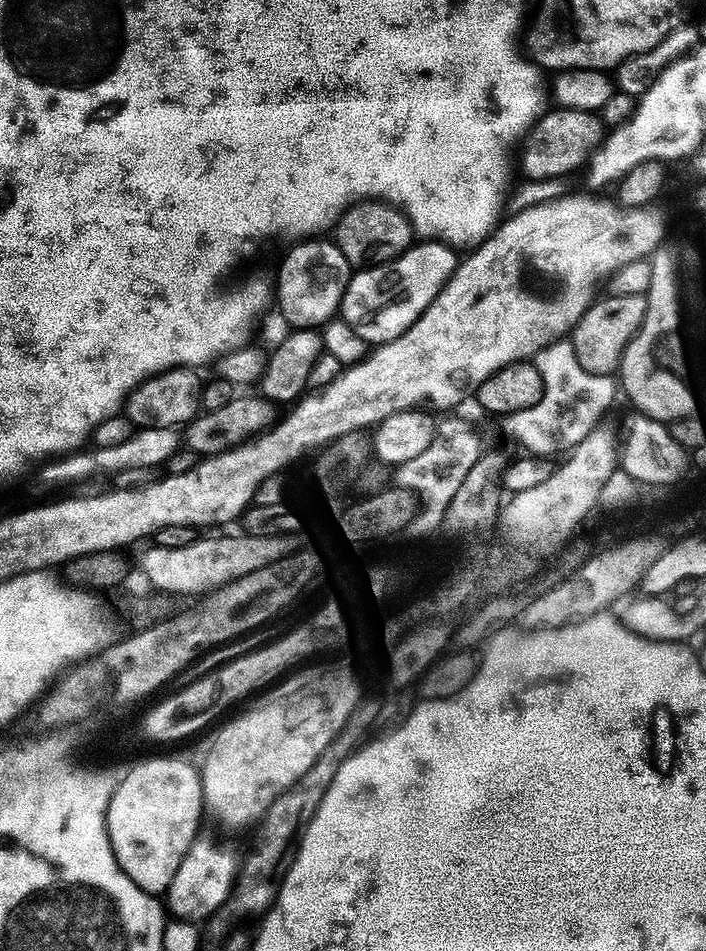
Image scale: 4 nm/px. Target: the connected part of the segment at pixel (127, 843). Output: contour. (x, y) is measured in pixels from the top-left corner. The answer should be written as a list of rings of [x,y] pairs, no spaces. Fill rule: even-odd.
[[[156,756],[133,768],[131,765],[130,774],[112,789],[112,796],[108,799],[108,837],[118,866],[143,892],[167,893],[170,882],[174,882],[174,874],[178,874],[178,866],[182,866],[182,858],[186,858],[192,845],[197,843],[200,816],[200,774],[195,767],[192,769],[186,761],[175,760],[172,756]]]

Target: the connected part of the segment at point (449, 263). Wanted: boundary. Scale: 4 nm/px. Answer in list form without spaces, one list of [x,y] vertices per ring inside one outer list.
[[[416,243],[385,264],[353,271],[344,285],[339,315],[369,345],[379,346],[401,336],[424,312],[427,301],[435,298],[436,287],[443,284],[457,266],[458,256],[451,247]]]

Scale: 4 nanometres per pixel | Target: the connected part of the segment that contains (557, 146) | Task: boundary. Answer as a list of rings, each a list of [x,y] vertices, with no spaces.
[[[563,110],[545,111],[540,119],[532,125],[527,137],[528,145],[524,148],[524,176],[529,180],[554,180],[567,177],[567,172],[572,172],[575,168],[583,169],[591,160],[593,152],[600,147],[602,137],[605,135],[606,128],[601,123],[601,117],[594,112],[583,112],[582,110]]]

